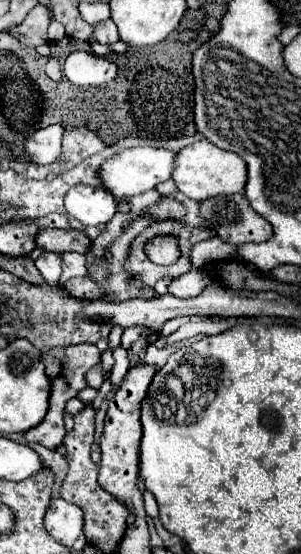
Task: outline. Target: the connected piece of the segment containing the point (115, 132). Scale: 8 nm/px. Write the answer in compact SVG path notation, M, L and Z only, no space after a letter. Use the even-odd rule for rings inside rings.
M176 32L176 34L170 34L166 40L162 40L156 46L132 48L126 54L112 54L112 62L118 66L116 78L108 84L90 86L90 88L76 86L68 80L54 82L44 72L44 64L46 64L44 56L40 56L34 48L18 52L18 54L24 54L24 68L36 80L36 84L40 86L40 90L44 94L44 116L36 124L36 129L44 128L48 124L62 124L64 128L86 126L86 128L92 128L94 132L98 132L98 136L106 144L116 144L120 138L126 138L126 136L158 138L158 140L166 140L166 138L174 138L174 136L192 136L196 132L196 126L194 126L194 116L192 116L194 82L192 82L190 60L192 60L192 52L200 44L202 44L202 34L198 38L182 44L178 40L178 32Z

